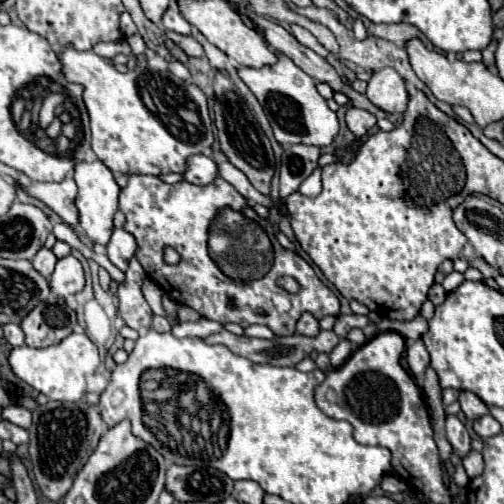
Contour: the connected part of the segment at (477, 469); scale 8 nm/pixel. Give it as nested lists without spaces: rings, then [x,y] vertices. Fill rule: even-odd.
[[[470,450],[470,452],[464,456],[464,468],[466,468],[468,478],[476,478],[476,476],[480,476],[482,470],[484,470],[482,454],[476,452],[476,450]]]

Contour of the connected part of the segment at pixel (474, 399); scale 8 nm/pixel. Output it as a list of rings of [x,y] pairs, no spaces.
[[[460,392],[460,404],[462,404],[462,412],[470,418],[470,420],[476,420],[484,414],[488,414],[488,408],[486,404],[472,392]]]

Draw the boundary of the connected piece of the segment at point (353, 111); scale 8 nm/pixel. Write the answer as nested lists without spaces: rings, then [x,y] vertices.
[[[348,108],[346,110],[346,126],[354,136],[364,138],[366,132],[372,126],[376,126],[376,116],[366,110],[360,110],[360,108]]]

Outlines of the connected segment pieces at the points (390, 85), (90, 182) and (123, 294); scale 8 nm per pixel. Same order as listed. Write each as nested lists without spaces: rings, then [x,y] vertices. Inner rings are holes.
[[[382,68],[372,74],[366,90],[366,98],[388,114],[402,114],[408,106],[406,84],[392,68]]]
[[[78,162],[74,166],[74,180],[78,184],[78,196],[76,196],[76,208],[78,208],[78,222],[84,230],[84,236],[92,242],[92,244],[108,244],[108,238],[114,230],[112,226],[112,218],[118,210],[118,194],[120,188],[112,176],[112,172],[100,162]]]
[[[132,258],[128,264],[128,270],[124,272],[124,282],[118,284],[118,292],[116,292],[118,316],[124,320],[126,326],[130,326],[132,330],[138,330],[138,332],[146,330],[152,320],[152,310],[142,294],[144,278],[146,278],[146,274],[144,274],[140,262],[136,258]]]

